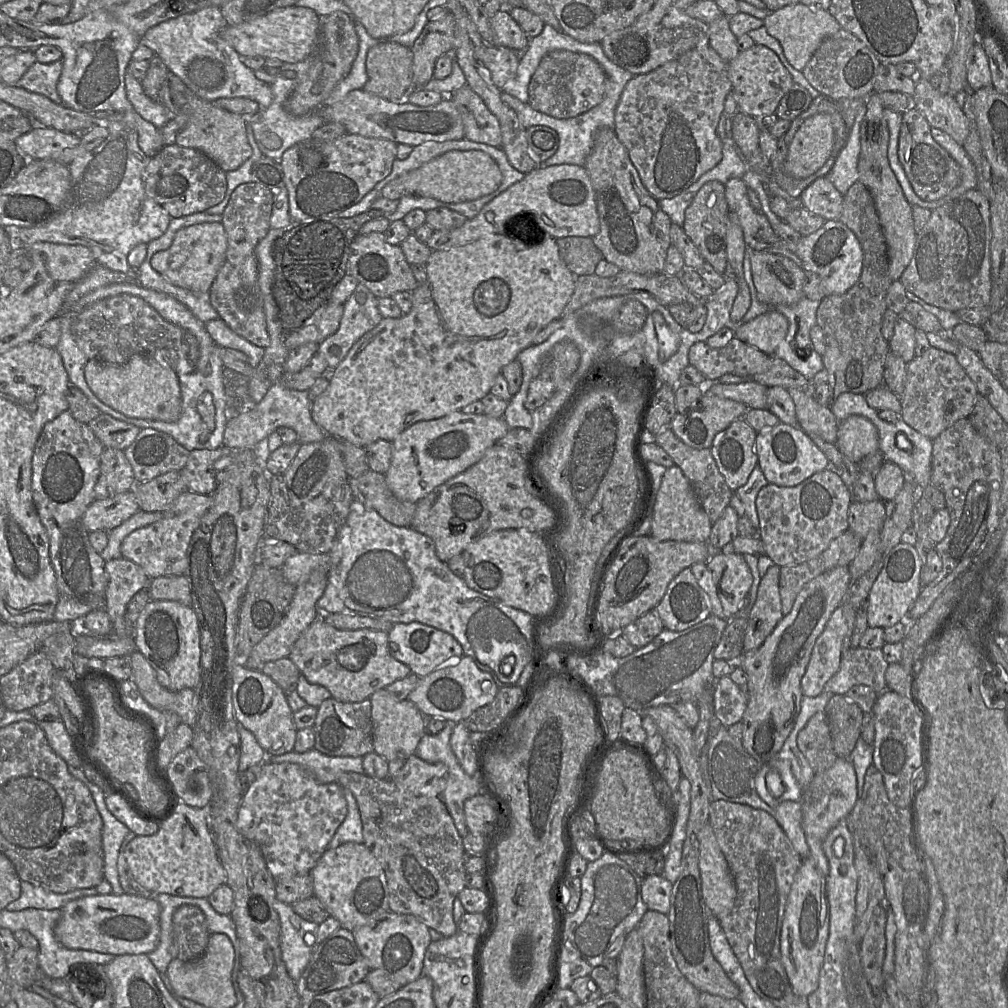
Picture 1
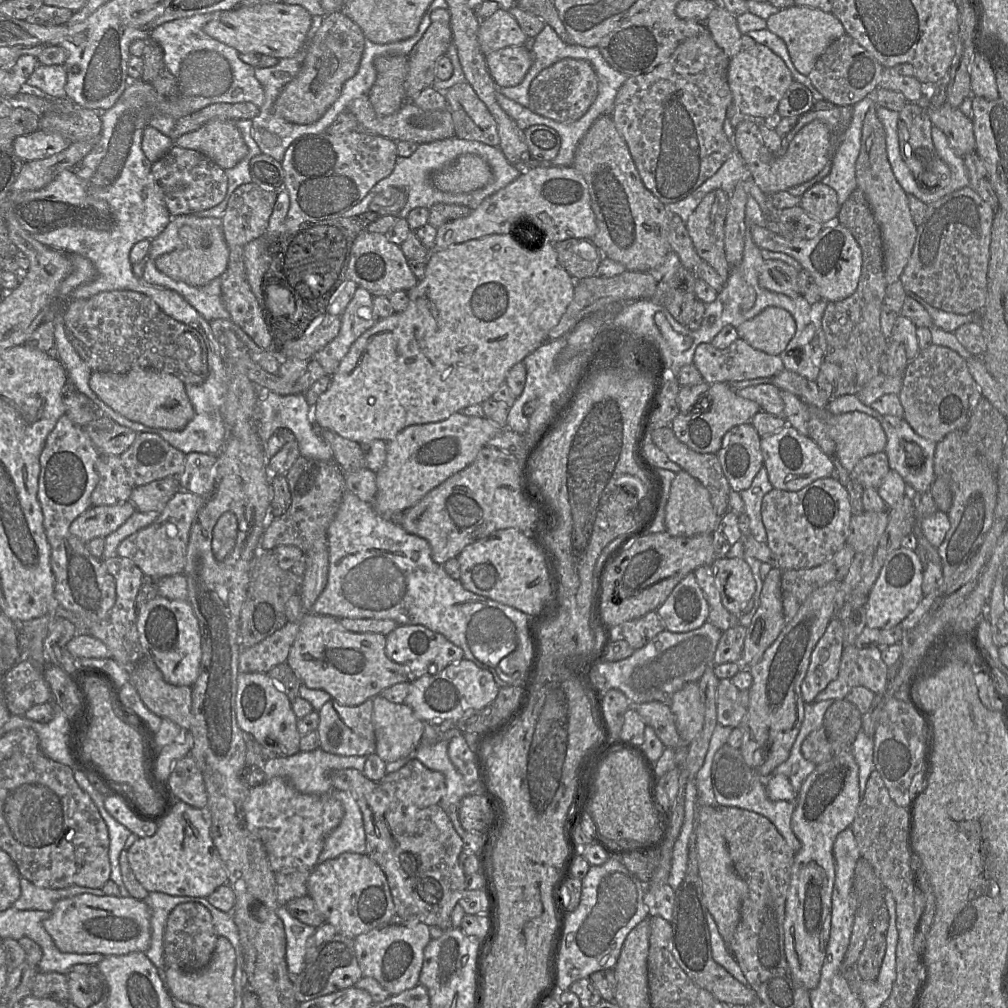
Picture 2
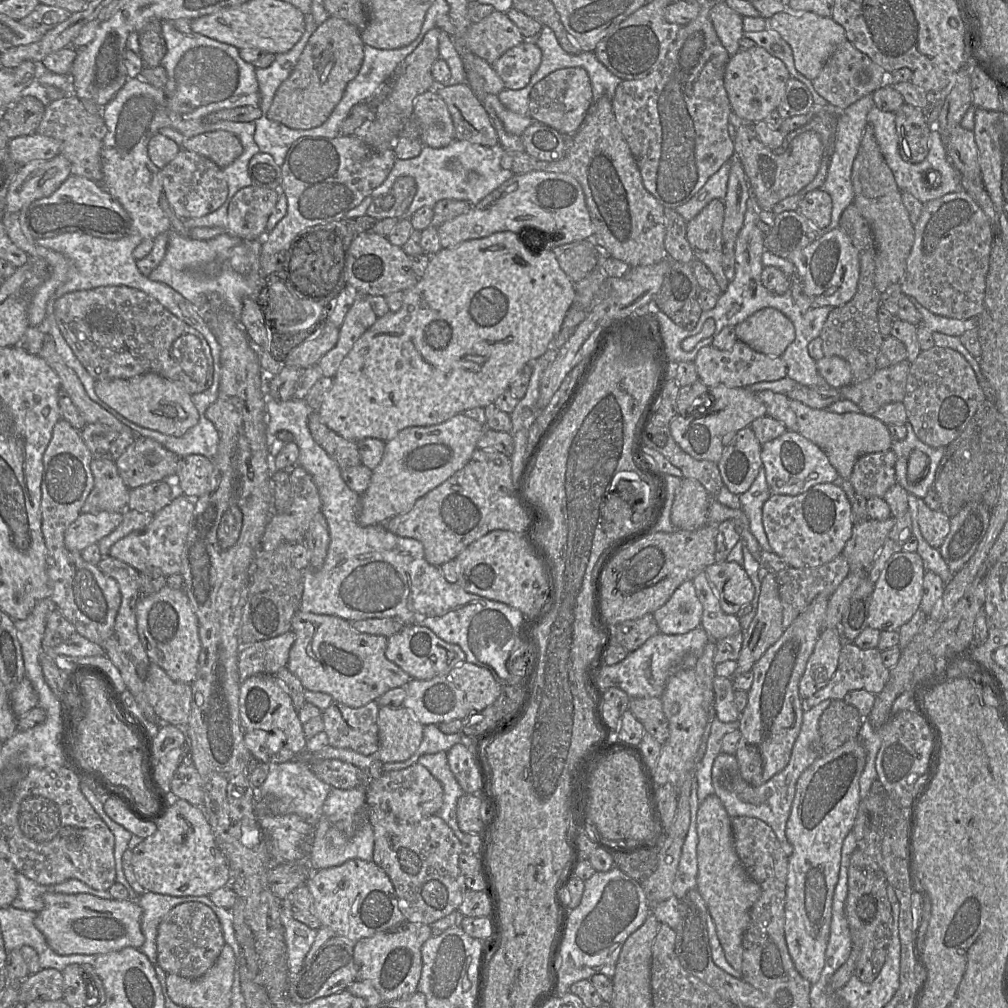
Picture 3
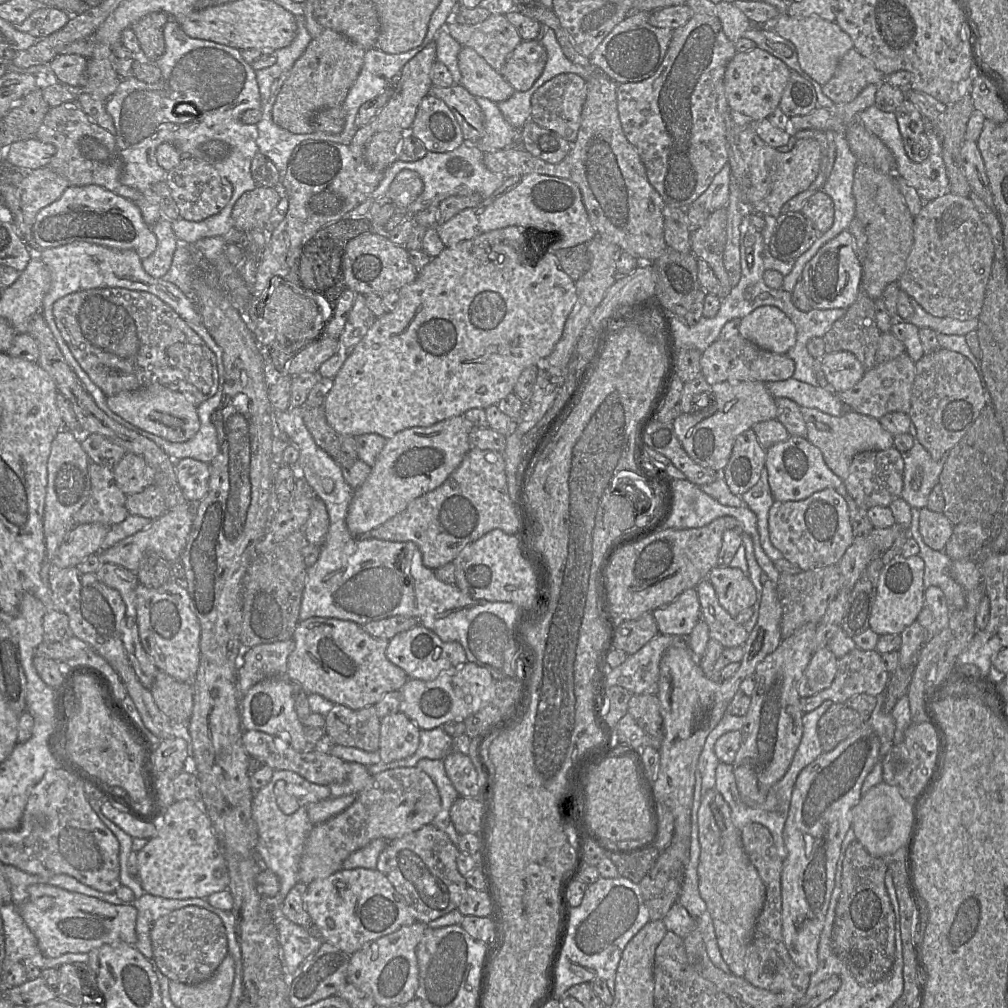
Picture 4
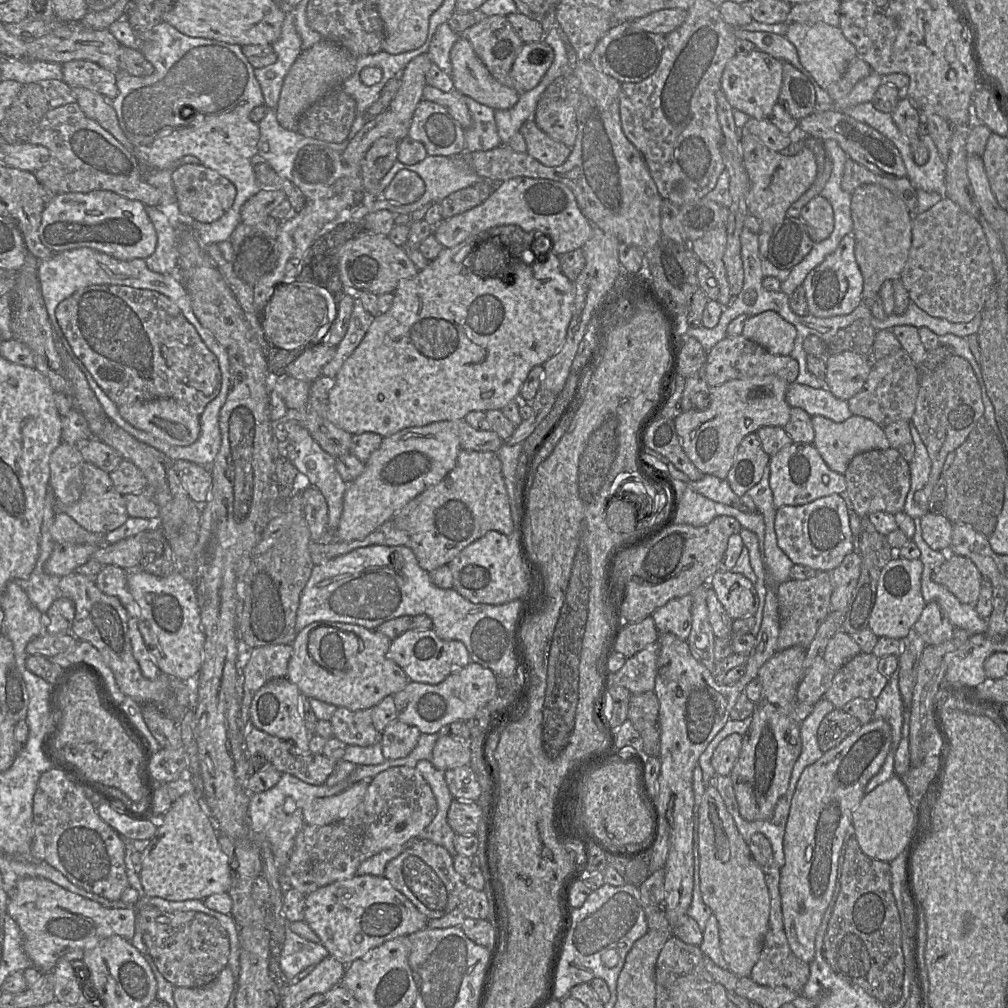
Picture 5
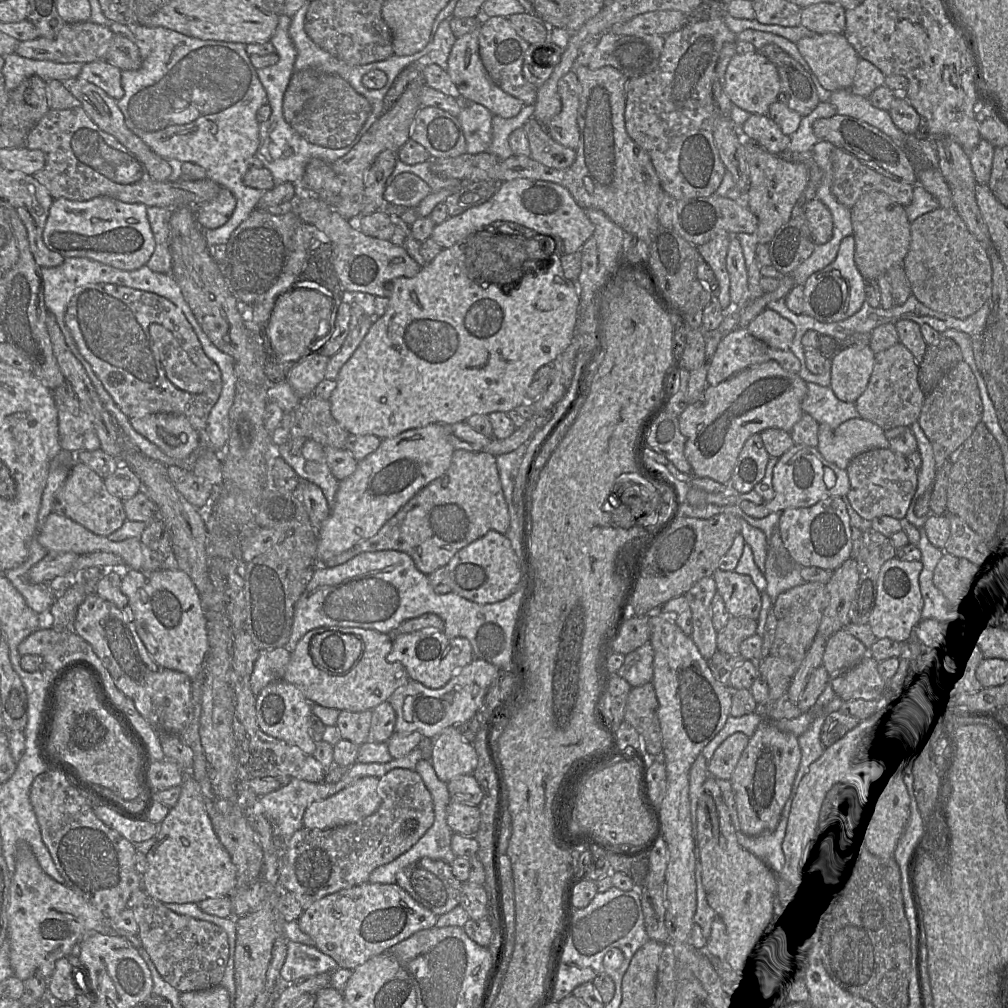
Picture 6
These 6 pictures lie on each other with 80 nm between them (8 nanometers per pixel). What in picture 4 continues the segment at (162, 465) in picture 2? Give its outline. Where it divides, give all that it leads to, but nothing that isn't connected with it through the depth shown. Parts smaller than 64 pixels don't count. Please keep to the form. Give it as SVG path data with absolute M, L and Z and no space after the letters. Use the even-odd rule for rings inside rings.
M126 453L113 469L118 488L125 494L143 491L154 484L154 470L136 454Z

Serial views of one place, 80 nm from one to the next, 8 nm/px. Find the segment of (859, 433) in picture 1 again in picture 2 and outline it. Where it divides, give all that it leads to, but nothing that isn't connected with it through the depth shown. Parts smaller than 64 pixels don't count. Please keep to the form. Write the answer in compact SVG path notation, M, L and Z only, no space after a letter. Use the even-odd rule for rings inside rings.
M854 411L839 415L828 415L828 432L835 443L835 456L841 465L851 473L857 463L878 452L884 452L887 438L880 422L874 417Z

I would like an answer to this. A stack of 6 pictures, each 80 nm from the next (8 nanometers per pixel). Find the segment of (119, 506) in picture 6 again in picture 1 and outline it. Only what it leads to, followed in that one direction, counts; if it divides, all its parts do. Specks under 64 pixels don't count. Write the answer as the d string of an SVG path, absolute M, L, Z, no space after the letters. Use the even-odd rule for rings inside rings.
M105 448L100 457L100 473L94 486L95 500L131 491L135 485L134 473L124 450Z

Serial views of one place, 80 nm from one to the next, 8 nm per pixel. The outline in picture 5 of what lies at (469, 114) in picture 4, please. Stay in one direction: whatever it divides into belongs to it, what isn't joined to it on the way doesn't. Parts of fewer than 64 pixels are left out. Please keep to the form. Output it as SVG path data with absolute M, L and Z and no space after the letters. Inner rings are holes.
M429 85L424 87L422 94L422 99L435 102L444 107L465 130L471 126L472 118L464 97L465 96L456 89L452 89L449 92L443 92Z

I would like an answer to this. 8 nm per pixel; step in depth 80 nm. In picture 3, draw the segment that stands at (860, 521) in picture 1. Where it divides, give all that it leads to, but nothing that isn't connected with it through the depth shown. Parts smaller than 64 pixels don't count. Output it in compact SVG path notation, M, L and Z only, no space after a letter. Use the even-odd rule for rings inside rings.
M894 517L883 521L869 518L863 523L853 525L852 535L842 552L850 572L867 571L871 567L895 520Z

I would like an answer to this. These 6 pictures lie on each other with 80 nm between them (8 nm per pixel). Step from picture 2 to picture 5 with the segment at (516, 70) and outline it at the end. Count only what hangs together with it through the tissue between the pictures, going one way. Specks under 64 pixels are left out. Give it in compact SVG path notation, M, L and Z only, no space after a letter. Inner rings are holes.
M542 41L524 43L512 66L512 76L521 91L535 88L554 60L554 50Z

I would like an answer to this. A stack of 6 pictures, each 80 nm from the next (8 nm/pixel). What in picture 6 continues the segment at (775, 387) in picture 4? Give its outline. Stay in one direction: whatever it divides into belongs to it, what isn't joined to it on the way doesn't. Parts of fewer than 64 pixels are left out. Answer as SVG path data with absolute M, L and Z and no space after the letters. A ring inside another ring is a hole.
M807 383L807 393L801 404L802 410L819 424L835 429L849 419L860 418L855 403L839 400L832 389L815 383Z

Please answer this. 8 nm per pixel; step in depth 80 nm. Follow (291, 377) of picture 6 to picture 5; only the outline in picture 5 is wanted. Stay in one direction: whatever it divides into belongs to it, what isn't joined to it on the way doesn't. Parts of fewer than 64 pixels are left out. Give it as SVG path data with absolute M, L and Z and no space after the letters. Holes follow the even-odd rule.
M320 343L301 351L288 366L287 374L298 380L312 383L322 376L323 367L334 357L336 347Z

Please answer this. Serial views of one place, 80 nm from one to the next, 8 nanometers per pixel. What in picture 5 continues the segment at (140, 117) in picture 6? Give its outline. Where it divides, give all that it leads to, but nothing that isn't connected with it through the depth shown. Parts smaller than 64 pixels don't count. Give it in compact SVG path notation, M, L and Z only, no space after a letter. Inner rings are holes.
M160 22L153 27L153 29L145 34L144 40L139 40L139 50L143 54L143 56L153 65L154 72L146 77L139 77L129 75L124 72L119 72L116 74L117 79L117 96L110 101L112 107L114 108L117 118L119 121L120 128L123 133L127 137L127 139L131 142L133 149L132 154L136 157L141 171L143 173L144 179L145 174L148 171L154 170L172 170L175 167L181 166L183 164L199 164L201 163L207 168L215 170L221 176L227 178L236 188L236 196L234 202L230 209L219 219L210 222L210 223L200 223L198 221L192 219L185 219L182 215L176 210L168 211L174 218L176 222L182 222L183 224L190 225L198 234L198 238L200 242L207 246L212 243L220 243L223 241L229 241L230 236L233 231L236 229L237 225L241 223L240 210L242 205L253 195L258 193L261 190L260 185L256 181L256 175L253 171L251 160L252 157L258 151L258 141L260 138L260 131L258 123L255 123L250 120L249 114L250 112L258 106L264 105L264 97L260 87L258 80L254 74L254 68L250 65L248 59L241 51L241 46L237 44L228 44L221 41L216 41L213 39L200 38L200 37L189 37L181 32L179 32L176 28L171 26L166 22Z

